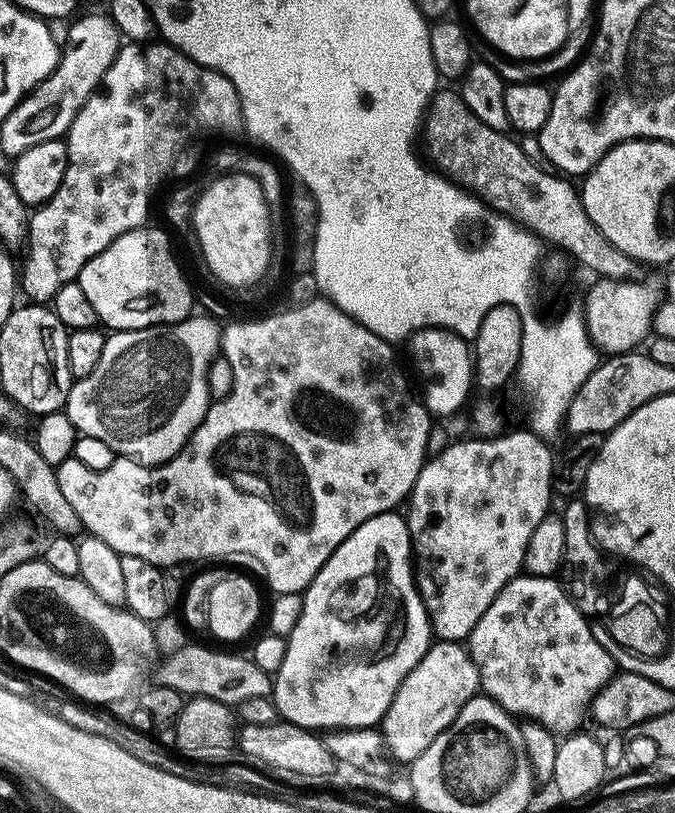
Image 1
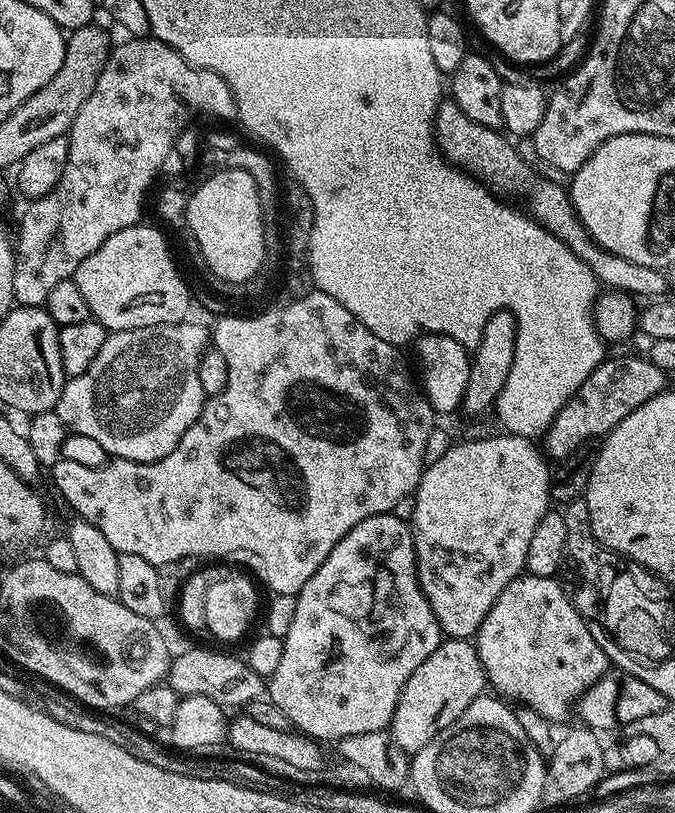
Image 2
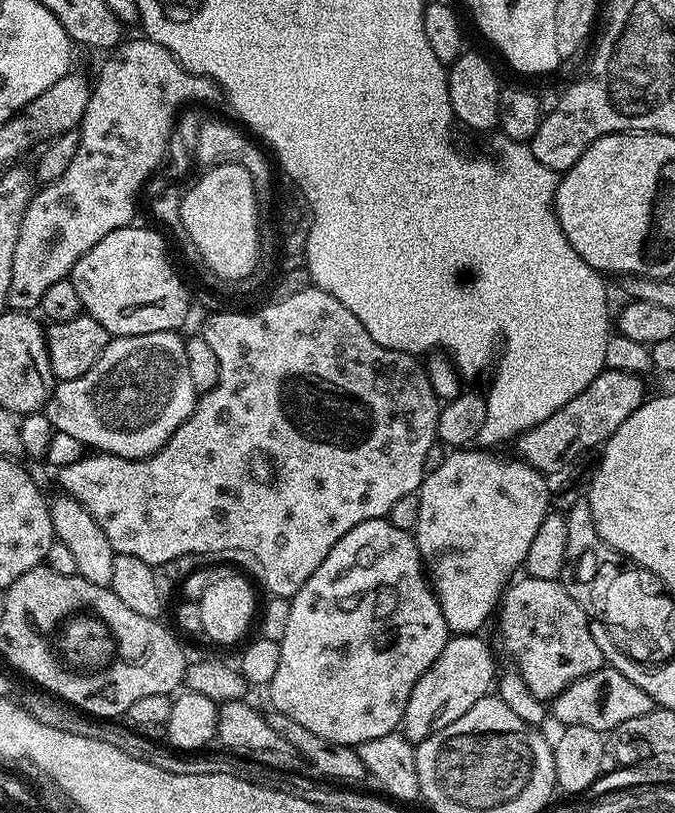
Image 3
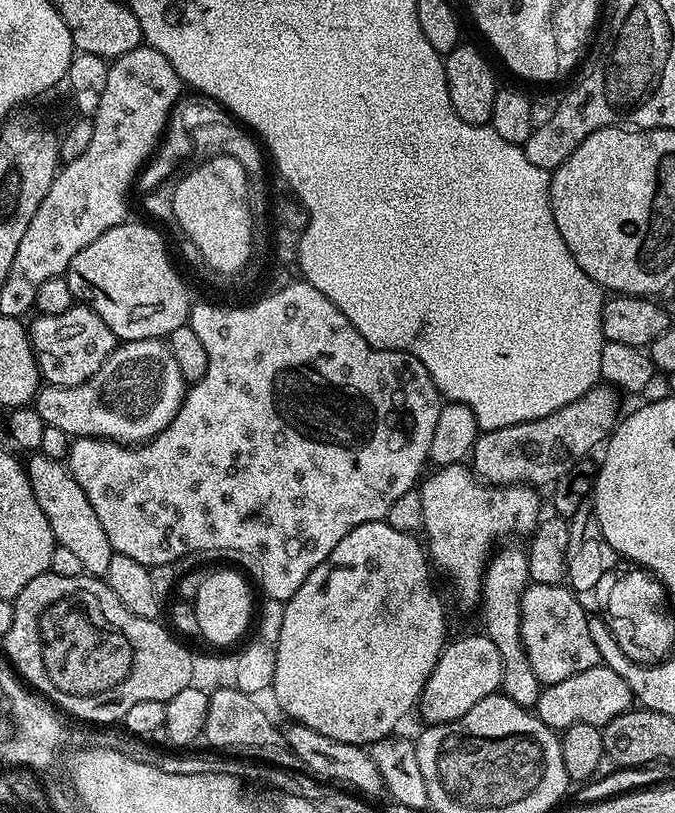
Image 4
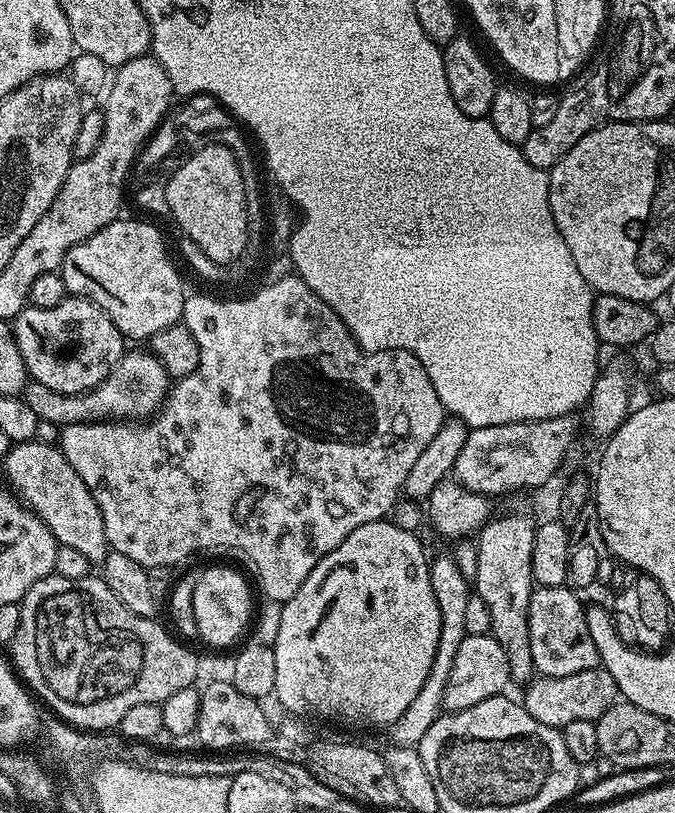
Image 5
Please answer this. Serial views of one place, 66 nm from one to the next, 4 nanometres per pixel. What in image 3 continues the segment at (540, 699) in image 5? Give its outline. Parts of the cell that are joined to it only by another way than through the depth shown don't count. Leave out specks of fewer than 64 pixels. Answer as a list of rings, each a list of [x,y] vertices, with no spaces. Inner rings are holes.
[[[600,667],[588,676],[578,678],[566,690],[562,690],[550,701],[550,716],[560,723],[560,726],[581,724],[590,726],[590,730],[598,730],[601,734],[612,732],[622,722],[630,722],[630,718],[642,718],[642,714],[650,711],[650,701],[646,690],[642,690],[626,674],[617,668]]]

